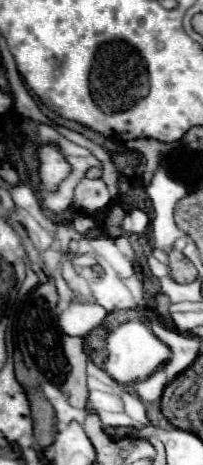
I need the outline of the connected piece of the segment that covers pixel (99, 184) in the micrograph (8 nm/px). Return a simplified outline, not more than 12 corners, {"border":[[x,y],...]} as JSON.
{"border":[[81,179],[75,207],[95,213],[105,209],[111,193],[101,179]]}

